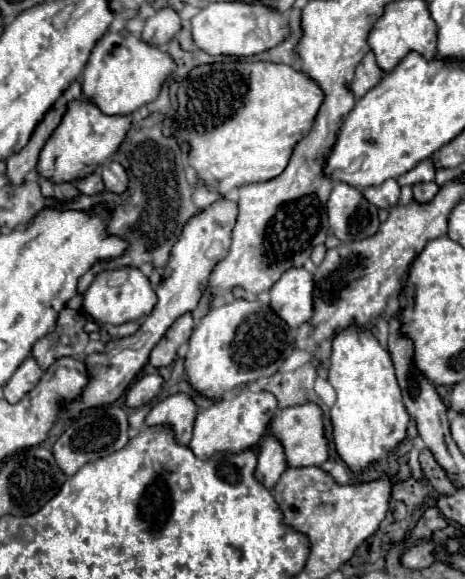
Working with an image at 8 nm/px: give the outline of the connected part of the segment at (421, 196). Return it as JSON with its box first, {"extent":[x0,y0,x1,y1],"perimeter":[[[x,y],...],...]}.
{"extent":[414,182,438,202],"perimeter":[[[428,182],[428,184],[414,184],[414,200],[416,202],[430,202],[436,192],[438,192],[438,186],[436,182]]]}

